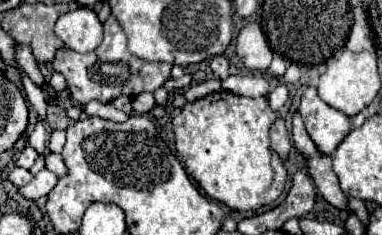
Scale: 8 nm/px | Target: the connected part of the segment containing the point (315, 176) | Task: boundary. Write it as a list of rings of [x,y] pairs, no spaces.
[[[298,110],[292,116],[292,142],[294,142],[294,148],[302,154],[304,170],[314,180],[320,196],[328,204],[340,210],[348,210],[348,196],[342,192],[338,184],[338,176],[332,170],[332,156],[326,156],[316,148],[314,140],[304,128],[304,122]]]

